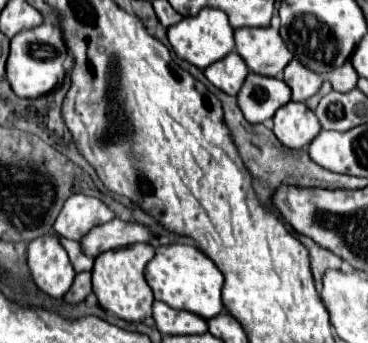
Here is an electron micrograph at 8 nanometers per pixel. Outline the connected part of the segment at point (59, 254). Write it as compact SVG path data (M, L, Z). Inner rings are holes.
M45 234L27 248L29 268L35 284L49 296L61 298L71 288L75 270L57 234Z

